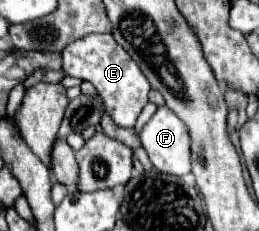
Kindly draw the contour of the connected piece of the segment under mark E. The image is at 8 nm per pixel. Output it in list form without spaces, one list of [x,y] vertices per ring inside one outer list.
[[[94,33],[70,43],[62,51],[62,69],[70,77],[90,81],[98,95],[104,99],[108,115],[120,127],[134,127],[140,111],[148,103],[148,93],[152,89],[148,79],[142,75],[140,67],[136,67],[136,61],[112,39],[112,35]]]

